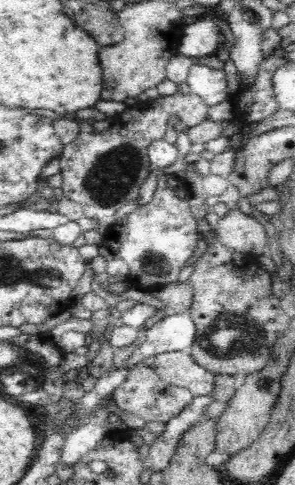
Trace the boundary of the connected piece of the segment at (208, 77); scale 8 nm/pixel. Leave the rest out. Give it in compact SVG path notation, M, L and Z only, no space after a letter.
M202 63L192 64L186 82L189 84L190 92L200 96L210 107L230 98L224 69L210 68Z

